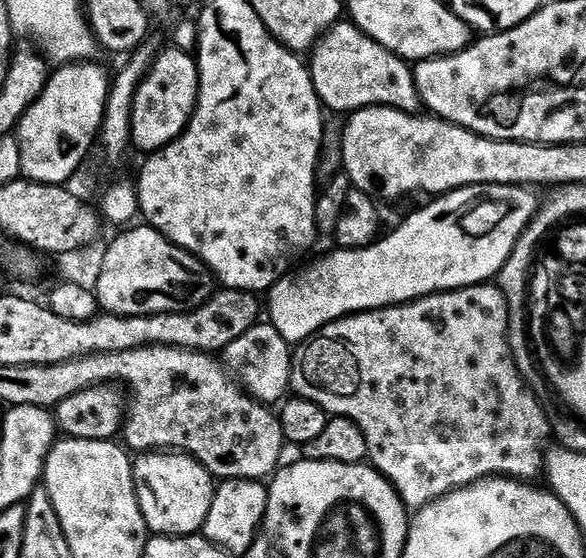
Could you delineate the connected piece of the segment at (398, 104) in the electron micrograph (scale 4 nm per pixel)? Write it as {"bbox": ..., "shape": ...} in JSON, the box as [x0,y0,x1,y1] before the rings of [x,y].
{"bbox":[308,21,423,113],"shape":[[[349,21],[335,23],[322,36],[309,56],[308,70],[323,108],[331,107],[334,113],[361,111],[363,107],[394,107],[414,113],[423,106],[411,64],[372,41]]]}

